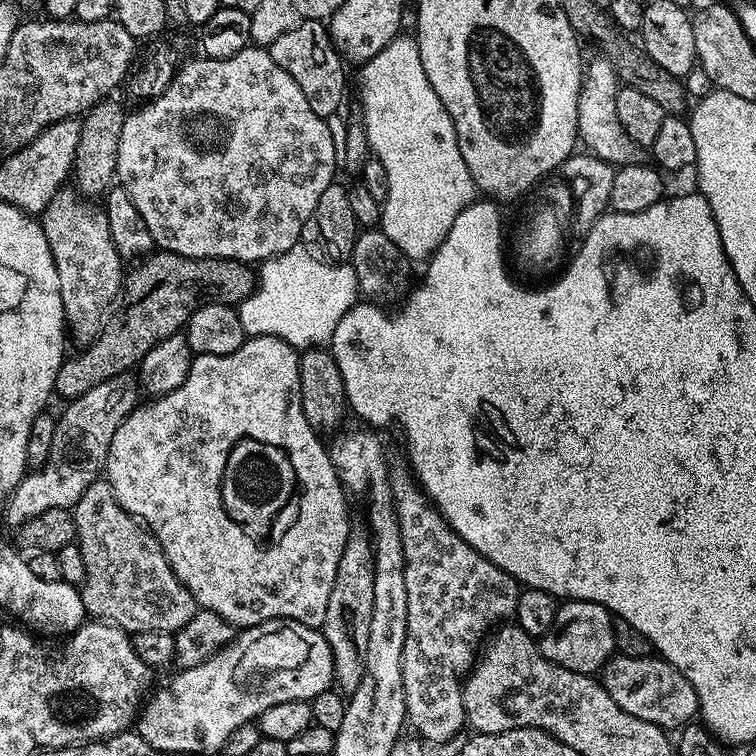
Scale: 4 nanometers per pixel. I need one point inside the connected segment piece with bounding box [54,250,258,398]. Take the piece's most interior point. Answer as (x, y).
(163, 292)

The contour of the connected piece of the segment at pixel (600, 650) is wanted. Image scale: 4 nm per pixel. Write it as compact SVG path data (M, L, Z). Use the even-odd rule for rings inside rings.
M565 600L557 607L556 617L546 635L539 637L541 654L551 663L566 670L591 676L599 673L616 652L614 617L598 602Z

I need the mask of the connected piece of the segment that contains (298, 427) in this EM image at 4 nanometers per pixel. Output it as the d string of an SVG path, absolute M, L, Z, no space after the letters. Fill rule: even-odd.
M253 336L253 337L251 337L251 338L248 338L248 339L245 339L245 341L244 341L244 345L243 345L243 346L242 346L242 347L240 347L240 348L239 348L239 349L238 349L238 350L234 350L234 351L233 351L233 352L231 352L231 353L230 353L230 354L222 354L222 355L221 355L221 356L219 356L219 355L218 355L218 354L206 354L206 355L205 355L205 356L201 356L201 355L197 355L197 356L196 356L196 357L195 357L195 359L193 359L193 361L192 361L192 365L191 365L191 366L190 366L190 368L189 368L189 373L188 373L188 374L186 374L186 378L185 378L185 381L184 381L184 382L182 382L182 384L181 384L181 385L180 385L180 386L178 386L178 388L177 388L177 389L174 389L174 390L173 390L173 392L170 392L170 393L166 393L166 394L164 394L164 395L161 395L161 396L160 396L160 397L159 397L159 398L156 398L156 399L153 399L153 400L152 400L152 401L151 401L151 402L150 402L150 403L153 403L153 404L144 404L144 405L142 405L142 404L143 404L143 403L141 403L141 404L140 404L140 405L139 405L139 406L136 406L136 407L133 407L133 408L132 408L132 409L131 409L131 411L130 411L130 412L132 412L132 411L133 411L133 412L132 412L132 413L130 413L130 414L129 414L129 416L128 416L128 413L127 413L127 415L125 415L125 416L124 416L124 417L123 417L123 419L121 419L121 421L120 421L120 425L119 425L119 426L118 426L118 430L114 430L114 438L113 438L113 439L112 439L112 441L111 441L111 442L110 442L110 450L109 450L109 451L108 451L108 463L107 463L107 465L106 465L106 479L107 479L107 481L108 481L108 485L109 485L109 486L111 486L111 488L112 488L112 489L113 489L113 490L114 490L114 494L115 494L115 495L116 495L116 501L117 501L117 502L118 502L118 503L120 503L120 505L121 505L121 506L123 506L123 507L124 507L124 508L125 508L125 509L126 509L126 511L128 511L128 512L129 512L129 513L130 513L130 515L132 515L132 516L134 516L134 517L136 517L136 519L137 519L137 520L139 520L139 521L141 521L141 522L143 522L143 523L144 523L144 524L145 524L145 525L146 525L146 527L147 527L147 529L148 529L148 531L149 531L149 532L151 532L151 533L152 533L152 535L153 535L153 536L155 536L155 538L156 538L156 541L157 541L157 542L159 542L159 544L160 544L160 545L161 545L161 546L162 546L162 550L163 550L163 551L164 551L164 553L165 553L165 554L166 554L166 558L167 558L167 559L168 559L168 565L170 565L170 567L172 567L172 569L173 569L173 570L174 570L174 574L175 574L175 575L176 575L176 577L178 577L178 578L179 578L179 580L180 580L180 581L181 581L181 582L183 582L183 583L184 583L184 585L185 585L185 586L186 586L186 590L190 590L190 594L191 594L191 595L192 595L192 597L193 597L193 598L195 598L195 600L196 600L196 602L197 602L197 605L199 605L199 607L200 607L200 608L201 608L201 609L203 609L203 611L205 611L205 612L213 612L213 613L214 613L214 614L218 614L218 615L219 615L219 616L221 616L221 617L222 617L222 618L226 618L226 622L230 622L230 623L231 623L231 624L233 624L233 625L234 625L234 626L235 626L235 627L236 627L236 628L237 628L237 629L240 629L240 630L243 630L243 629L246 629L246 628L253 628L253 627L254 627L254 625L255 625L255 624L264 624L264 623L265 623L265 622L267 622L267 621L268 621L268 620L286 620L286 621L289 621L289 622L295 622L295 623L298 623L298 624L305 624L305 626L307 626L307 627L308 627L308 628L314 628L314 629L319 629L319 628L320 628L320 627L321 627L321 625L323 625L323 623L324 623L324 619L325 619L325 618L326 618L326 608L327 608L327 602L329 602L329 601L330 601L330 594L331 594L331 588L332 588L332 587L333 587L333 586L334 586L334 584L335 584L335 574L336 574L336 568L337 568L337 567L338 567L338 566L339 566L339 560L340 560L340 559L341 559L341 558L342 558L342 554L343 554L343 548L344 548L344 547L345 547L345 546L346 546L346 542L347 542L347 538L348 538L348 535L349 535L349 529L350 529L350 522L348 522L348 508L347 508L347 506L346 506L346 505L344 505L344 497L346 497L346 492L345 492L345 490L344 490L344 488L343 488L343 487L342 487L342 485L341 485L341 483L340 483L340 478L339 478L339 476L337 476L337 475L336 475L336 467L335 467L335 466L333 466L333 464L332 464L332 460L331 460L331 459L330 459L330 457L329 457L329 456L328 456L328 448L327 448L327 447L325 447L325 445L323 445L323 446L322 446L322 445L320 445L320 442L322 442L322 440L321 440L321 437L320 437L320 436L319 436L319 435L317 435L317 434L316 434L316 432L315 432L315 431L314 431L314 430L313 430L313 429L312 429L312 428L311 428L311 426L310 426L310 425L308 425L308 424L307 424L307 420L306 420L306 415L305 415L305 414L303 414L303 406L302 406L302 402L301 402L301 401L300 401L300 378L301 378L301 375L302 375L302 369L300 369L300 366L301 366L301 367L302 367L302 360L301 360L301 357L300 357L300 356L299 356L299 355L298 355L298 352L297 352L297 349L295 349L295 348L292 348L292 347L291 347L291 346L289 346L289 344L287 344L287 343L286 343L286 342L285 342L285 341L284 341L284 340L280 340L280 339L279 339L279 337L277 337L277 336ZM294 480L296 480L296 484L298 484L298 490L296 490L296 492L298 492L298 494L306 494L306 496L310 496L310 500L314 500L314 502L312 502L312 506L314 506L314 504L316 504L316 502L318 502L318 506L322 506L322 508L318 508L318 510L320 510L320 512L322 512L322 522L320 522L320 528L322 528L322 534L318 534L318 536L316 536L316 538L318 538L318 540L314 540L314 542L318 542L318 548L314 548L314 550L308 550L308 552L306 552L306 556L308 556L308 554L312 554L312 556L314 556L314 558L306 558L306 560L298 560L298 562L292 562L292 560L288 560L288 562L284 562L284 568L282 568L282 570L280 570L280 568L276 568L276 566L280 566L280 564L282 564L282 562L264 562L264 556L262 556L262 554L260 554L260 552L262 552L262 550L260 550L260 546L258 546L258 542L260 542L260 534L264 534L264 532L266 532L266 528L265 528L265 526L269 526L269 525L268 525L268 518L272 518L272 514L274 514L274 512L276 512L276 508L280 508L280 504L282 504L282 502L284 502L284 500L286 500L286 496L288 496L288 492L290 492L290 488L292 488L292 482L294 482Z

